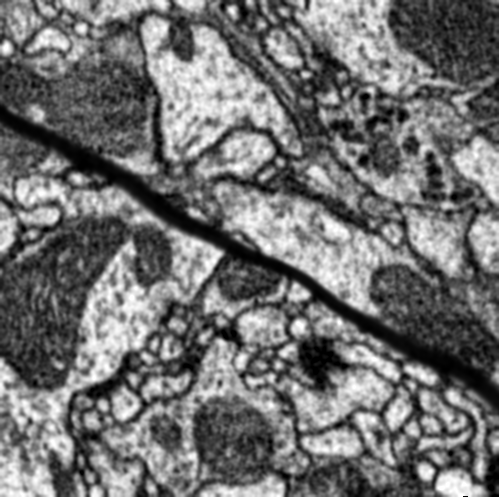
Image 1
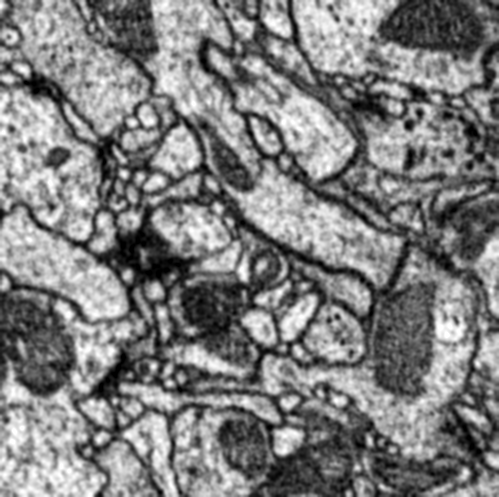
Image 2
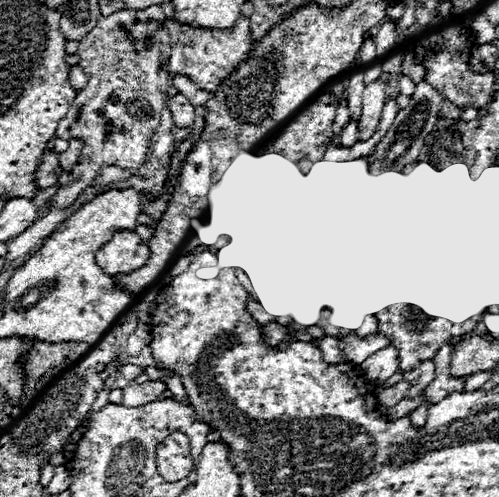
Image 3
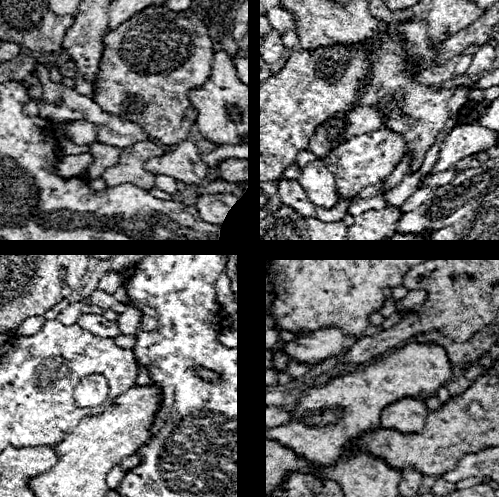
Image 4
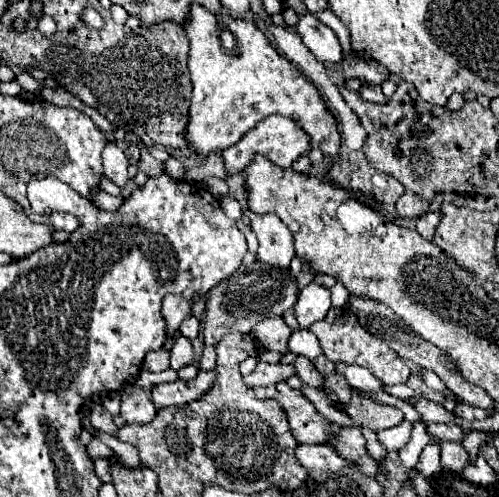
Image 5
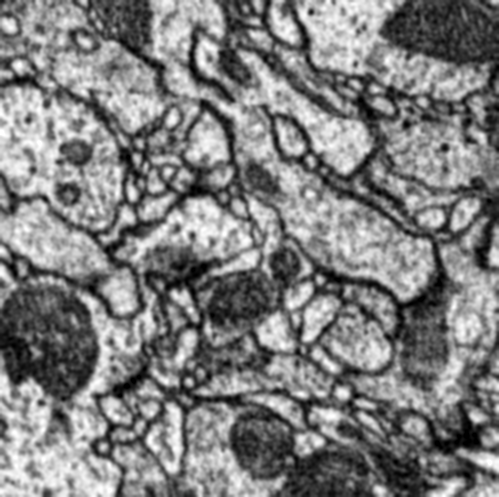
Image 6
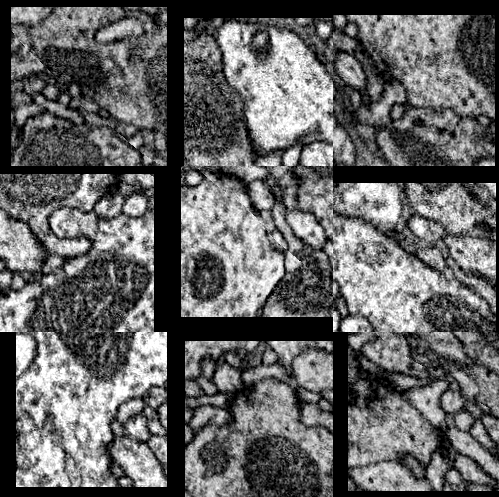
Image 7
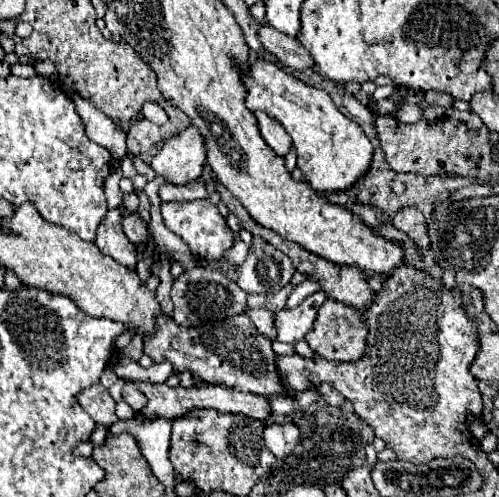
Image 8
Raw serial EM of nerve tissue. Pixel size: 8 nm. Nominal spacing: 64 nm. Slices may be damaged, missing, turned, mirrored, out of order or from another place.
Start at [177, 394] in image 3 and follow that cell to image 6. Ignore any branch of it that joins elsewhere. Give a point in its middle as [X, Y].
[152, 208]

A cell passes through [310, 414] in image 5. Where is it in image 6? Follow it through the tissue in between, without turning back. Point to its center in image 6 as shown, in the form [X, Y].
[280, 404]

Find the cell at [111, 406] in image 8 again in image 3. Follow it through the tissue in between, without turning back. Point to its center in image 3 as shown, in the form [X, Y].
[388, 398]

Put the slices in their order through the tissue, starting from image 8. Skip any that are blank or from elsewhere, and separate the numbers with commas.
8, 2, 6, 4, 3, 5, 1, 7

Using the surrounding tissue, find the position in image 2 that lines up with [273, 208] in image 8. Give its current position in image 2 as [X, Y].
[265, 208]

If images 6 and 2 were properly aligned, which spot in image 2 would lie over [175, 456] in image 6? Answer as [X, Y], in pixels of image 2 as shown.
[160, 458]

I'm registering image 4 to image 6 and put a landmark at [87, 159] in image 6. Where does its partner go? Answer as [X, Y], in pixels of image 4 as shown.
[65, 357]

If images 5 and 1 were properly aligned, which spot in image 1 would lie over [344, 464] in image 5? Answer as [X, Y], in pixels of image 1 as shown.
[340, 446]

